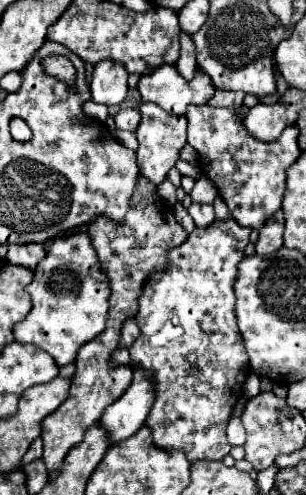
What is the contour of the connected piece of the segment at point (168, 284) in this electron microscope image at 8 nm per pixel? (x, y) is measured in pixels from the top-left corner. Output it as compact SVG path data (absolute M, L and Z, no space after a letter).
M228 217L226 221L214 221L210 227L206 227L204 231L194 231L188 235L188 239L174 247L172 251L168 251L168 265L162 273L154 273L148 277L148 281L144 283L142 287L142 295L138 297L138 303L140 303L140 309L136 313L136 323L140 327L140 337L130 345L130 347L118 347L112 357L110 357L110 365L112 367L118 367L118 365L126 365L126 367L140 367L148 373L152 373L152 383L154 383L154 391L156 391L156 401L150 409L150 415L146 419L146 427L152 431L152 439L156 443L156 447L160 449L166 449L166 451L184 451L186 453L186 459L190 463L194 461L200 461L200 459L224 459L228 453L230 453L230 443L226 439L226 425L228 425L228 419L230 419L230 413L232 413L232 407L234 403L242 397L242 387L244 387L244 381L246 381L246 375L250 371L250 365L248 365L248 355L244 351L244 341L240 339L240 331L238 331L238 325L236 325L236 317L234 317L234 303L236 303L236 297L234 297L234 279L236 279L236 265L242 261L244 257L244 247L248 245L248 235L250 235L250 229L246 227L240 227L232 217Z

